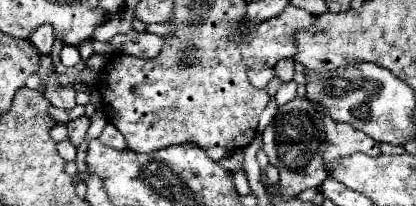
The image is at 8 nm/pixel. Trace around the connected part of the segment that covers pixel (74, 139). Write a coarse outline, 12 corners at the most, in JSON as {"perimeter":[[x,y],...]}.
{"perimeter":[[80,116],[66,122],[68,140],[80,146],[90,118]]}

